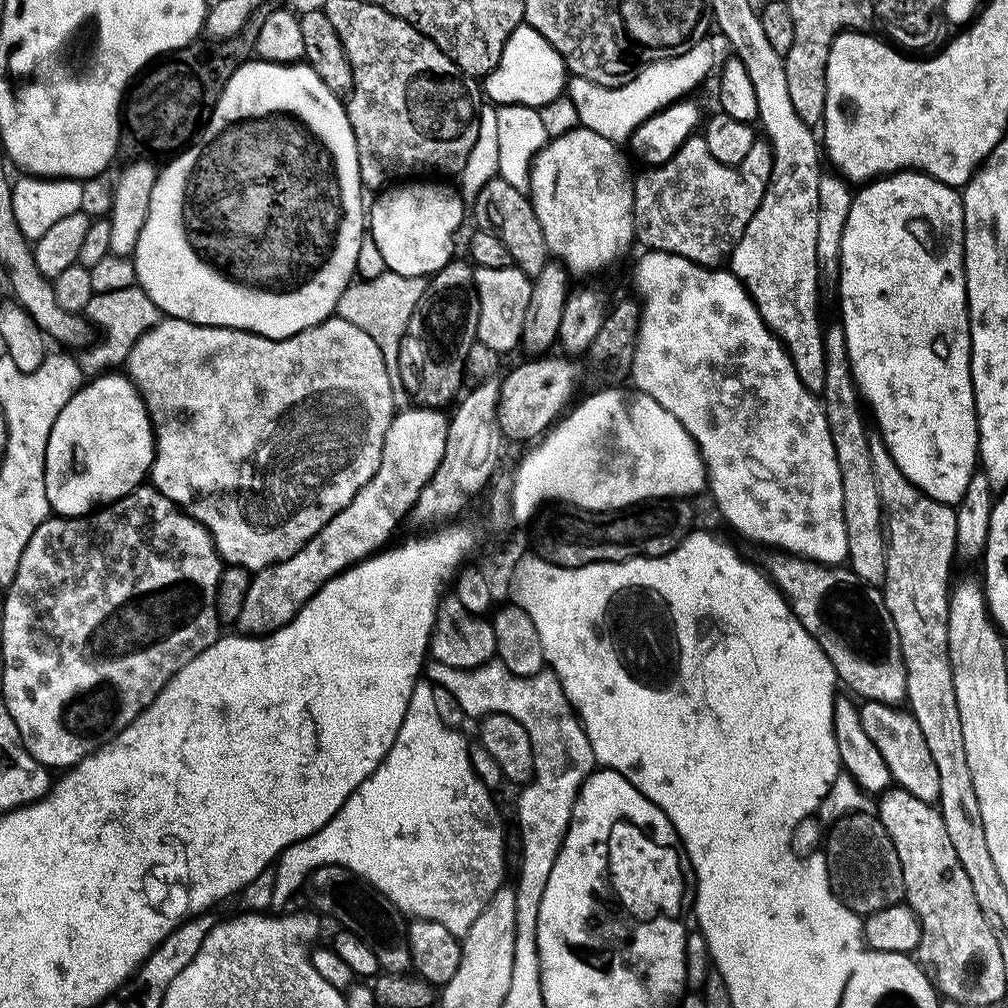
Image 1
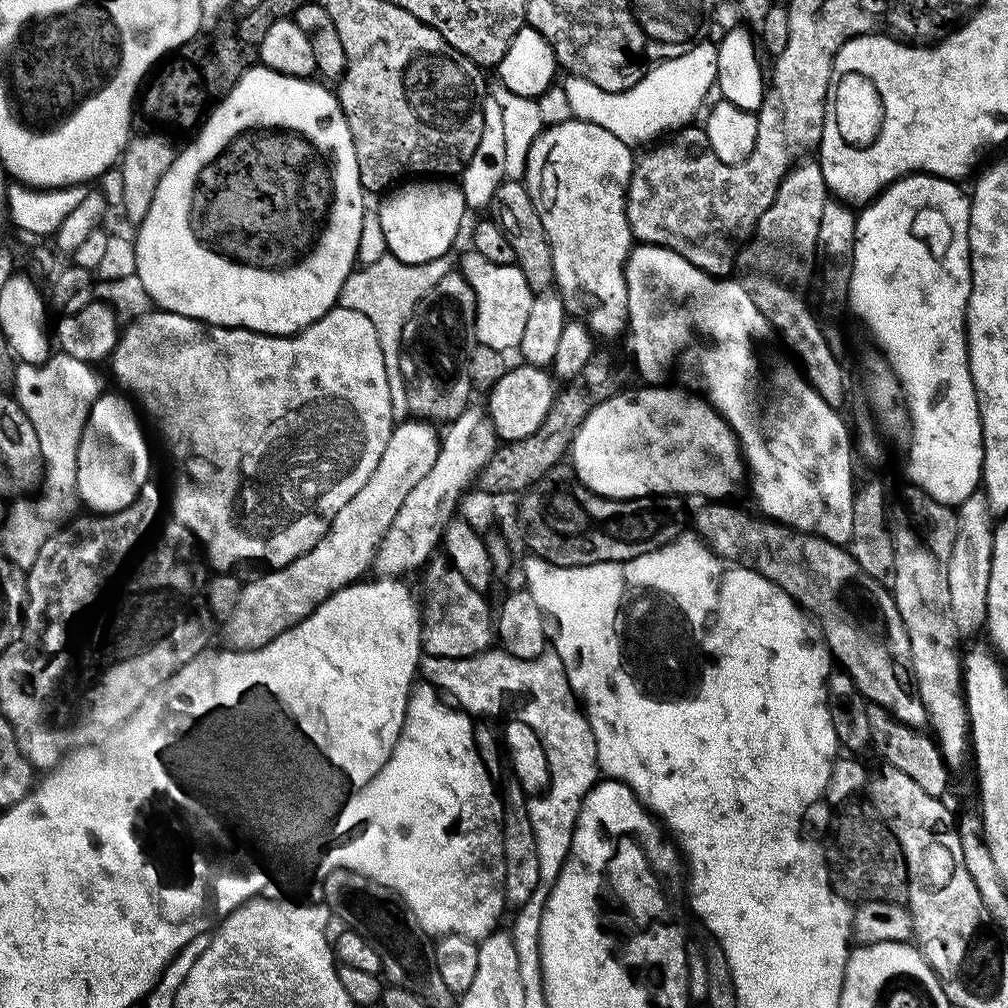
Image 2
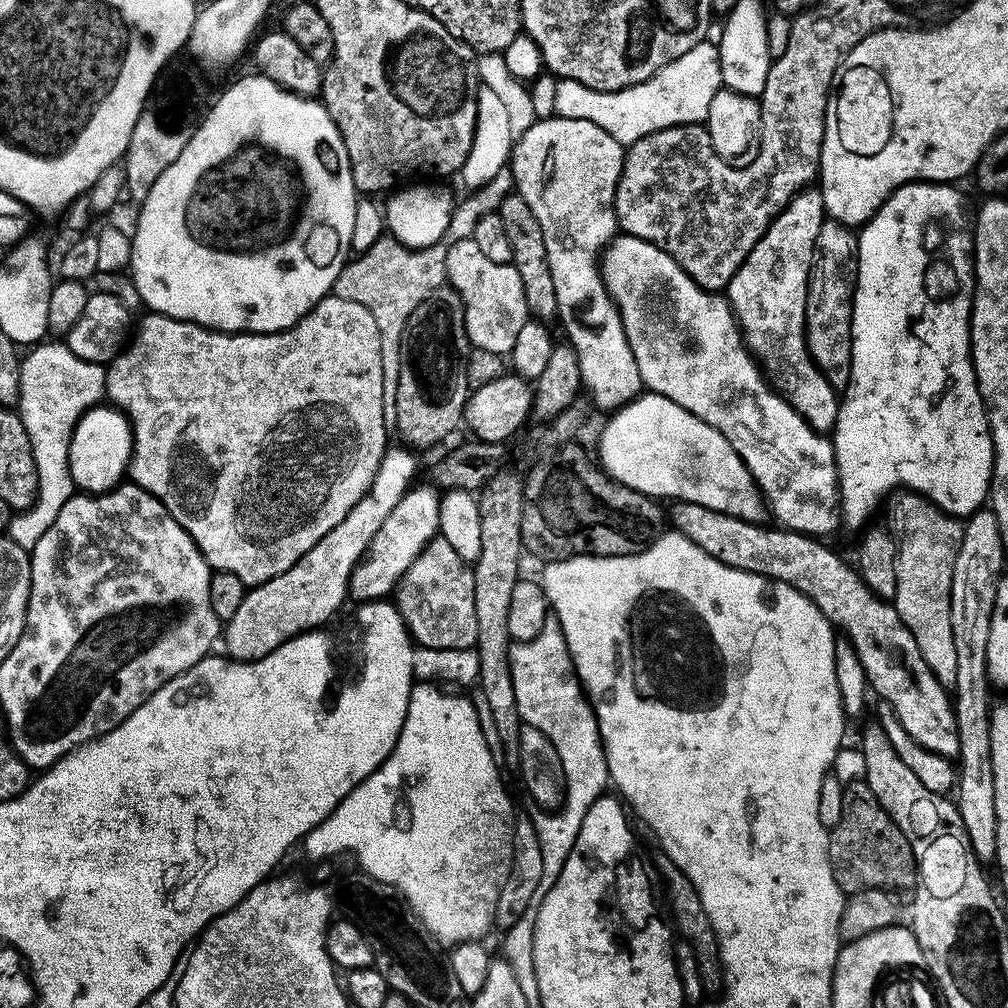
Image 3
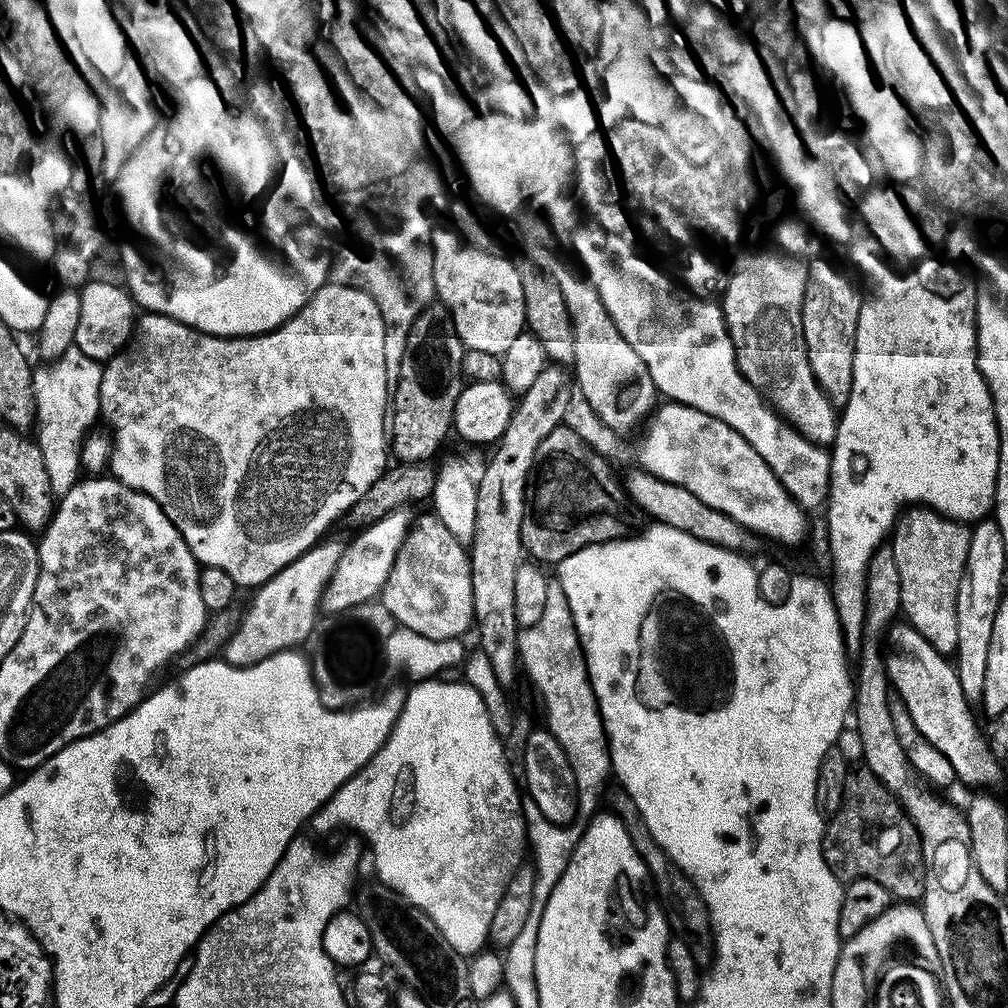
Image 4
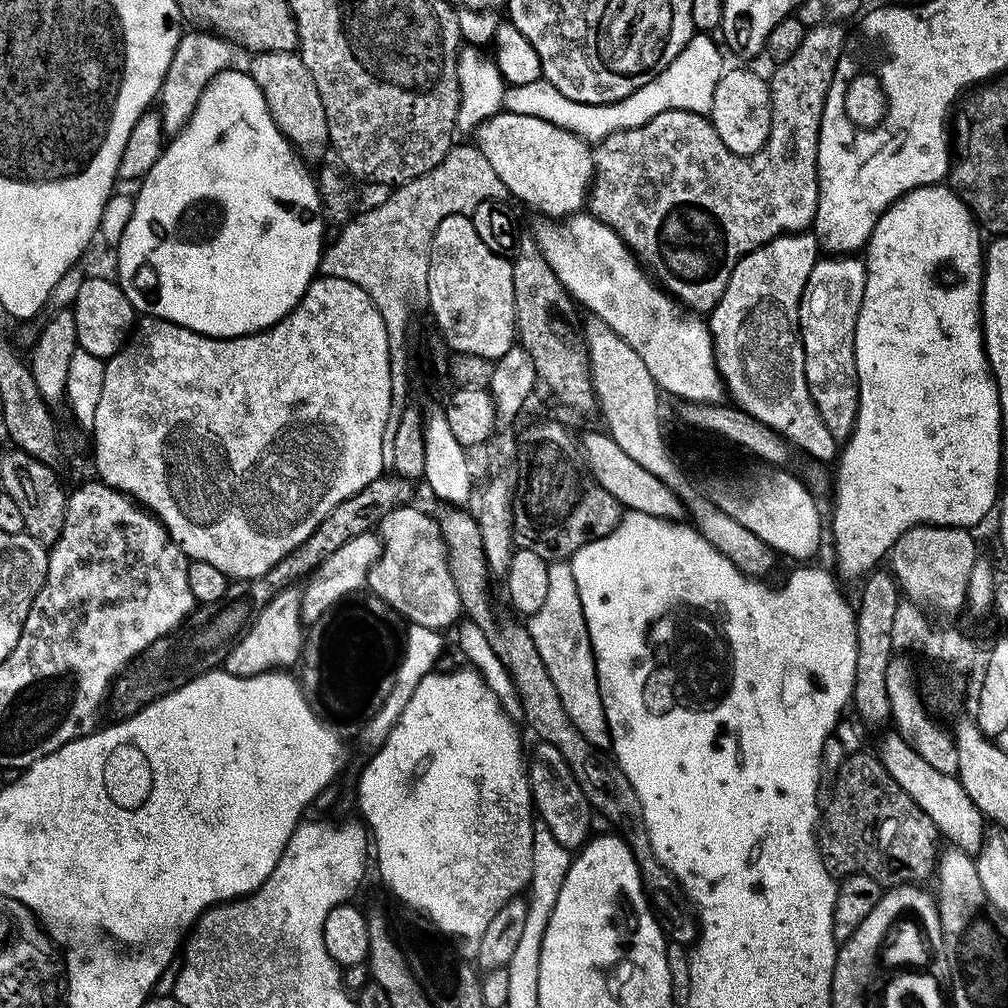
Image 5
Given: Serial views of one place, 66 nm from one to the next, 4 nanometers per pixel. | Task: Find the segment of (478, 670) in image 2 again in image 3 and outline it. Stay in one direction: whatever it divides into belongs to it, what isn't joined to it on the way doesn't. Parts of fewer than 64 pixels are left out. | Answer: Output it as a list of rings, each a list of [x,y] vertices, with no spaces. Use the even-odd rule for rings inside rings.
[[[550,618],[542,626],[542,630],[532,640],[521,640],[513,643],[508,650],[508,665],[512,675],[514,686],[514,702],[521,721],[530,727],[536,727],[553,744],[561,760],[562,774],[564,775],[564,793],[592,792],[596,799],[605,795],[609,787],[610,777],[608,763],[604,753],[604,744],[600,740],[600,731],[592,704],[584,688],[580,685],[580,679],[576,677],[576,667],[572,661],[570,650],[566,646],[566,638],[560,629],[560,623]]]

